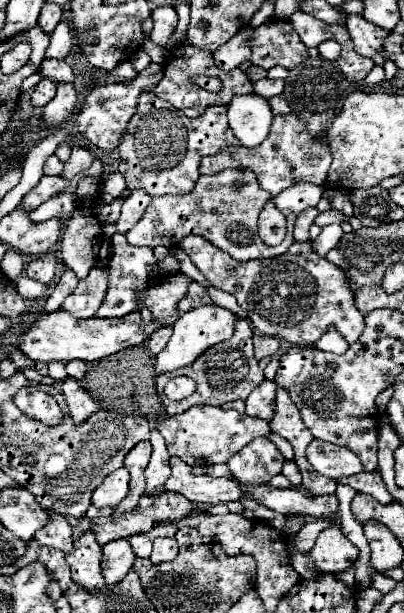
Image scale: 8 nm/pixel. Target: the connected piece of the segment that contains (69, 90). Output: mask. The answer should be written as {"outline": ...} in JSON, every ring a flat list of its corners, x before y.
{"outline":[[59,83,57,85,57,95,53,101,49,101,43,109,43,121,51,125,61,125,75,109,77,103,77,93,73,83]]}

